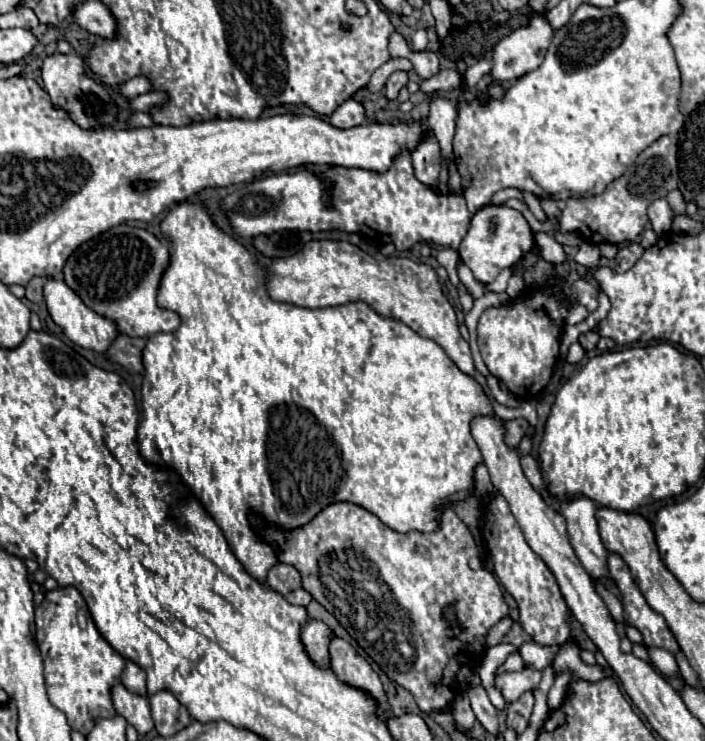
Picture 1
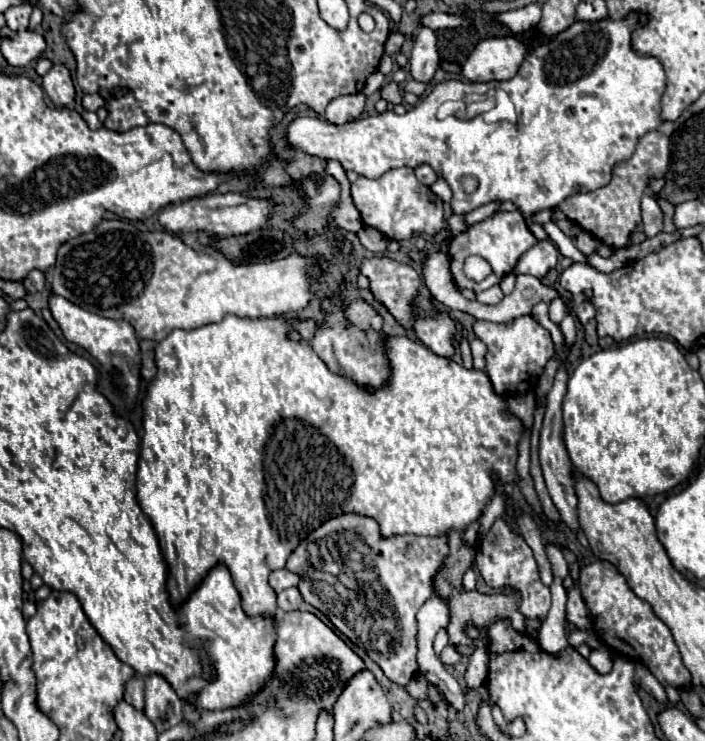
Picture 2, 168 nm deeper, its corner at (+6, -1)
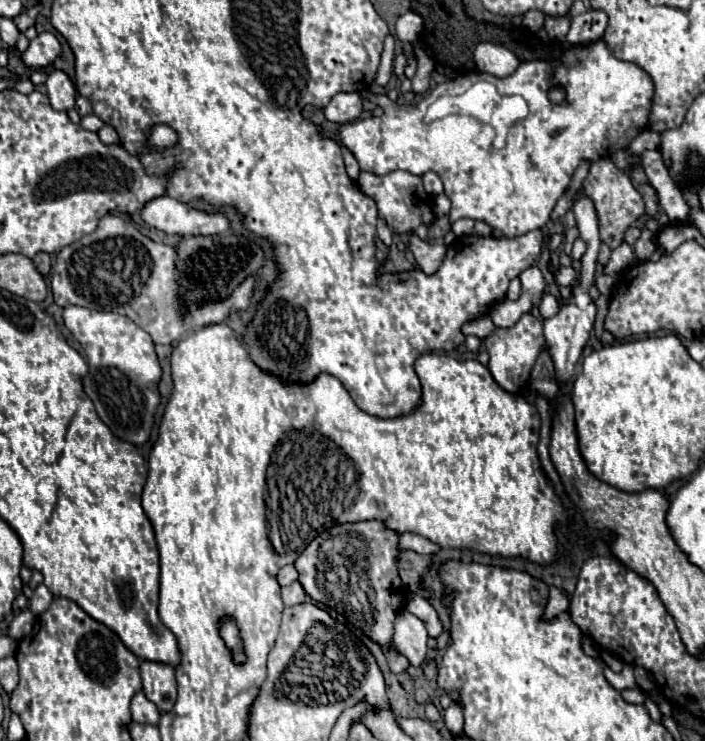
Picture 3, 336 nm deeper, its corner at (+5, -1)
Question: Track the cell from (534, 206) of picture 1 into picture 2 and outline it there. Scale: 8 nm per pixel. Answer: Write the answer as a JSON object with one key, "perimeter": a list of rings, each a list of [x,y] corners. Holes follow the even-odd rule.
{"perimeter":[[[546,223],[544,225],[544,229],[546,229],[546,233],[548,233],[548,237],[558,245],[558,249],[560,249],[560,253],[564,255],[564,257],[570,257],[570,259],[574,259],[576,263],[588,263],[588,259],[586,259],[586,255],[582,253],[582,251],[578,251],[576,249],[576,245],[574,245],[574,239],[570,239],[570,237],[566,237],[558,227],[556,227],[556,223]]]}

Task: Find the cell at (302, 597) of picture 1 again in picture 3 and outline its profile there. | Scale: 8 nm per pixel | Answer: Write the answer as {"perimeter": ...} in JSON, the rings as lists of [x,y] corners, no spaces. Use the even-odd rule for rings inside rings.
{"perimeter":[[[299,581],[283,587],[283,589],[281,589],[281,597],[283,597],[283,603],[285,603],[285,605],[299,605],[299,603],[307,603],[307,601],[309,601],[309,597],[307,597],[307,593],[303,591],[303,587],[301,587]]]}

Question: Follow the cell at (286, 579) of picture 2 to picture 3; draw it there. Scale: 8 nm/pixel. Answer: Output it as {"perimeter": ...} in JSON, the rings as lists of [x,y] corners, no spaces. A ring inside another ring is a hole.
{"perimeter":[[[285,565],[285,567],[281,567],[279,573],[277,573],[277,581],[279,581],[281,587],[285,587],[285,585],[297,581],[297,579],[299,579],[299,573],[297,573],[297,569],[295,569],[293,565]]]}

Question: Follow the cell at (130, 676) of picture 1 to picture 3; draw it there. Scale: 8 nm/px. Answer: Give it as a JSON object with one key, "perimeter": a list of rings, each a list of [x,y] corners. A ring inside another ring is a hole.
{"perimeter":[[[143,691],[135,693],[135,697],[133,697],[133,701],[131,701],[131,715],[133,715],[133,721],[137,721],[137,723],[151,723],[151,725],[159,723],[159,711],[145,697]]]}

